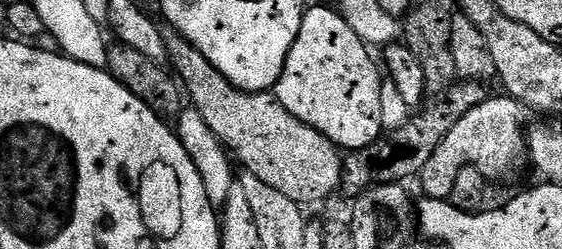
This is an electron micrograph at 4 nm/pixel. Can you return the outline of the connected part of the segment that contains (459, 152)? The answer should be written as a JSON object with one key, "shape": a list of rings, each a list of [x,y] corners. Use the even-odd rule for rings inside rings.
{"shape":[[[494,96],[487,97],[484,104],[480,104],[476,108],[472,108],[464,116],[460,116],[460,121],[457,122],[456,128],[452,128],[452,132],[448,132],[448,136],[444,136],[444,140],[436,148],[436,152],[432,152],[432,157],[428,159],[428,164],[424,164],[420,175],[420,183],[422,182],[422,194],[428,198],[440,198],[443,200],[449,199],[450,189],[452,188],[452,183],[456,181],[456,172],[460,172],[460,168],[465,166],[475,166],[480,168],[480,172],[484,172],[484,176],[488,180],[495,180],[494,178],[506,178],[509,174],[514,174],[522,165],[527,165],[528,162],[528,138],[524,133],[524,126],[522,130],[522,121],[525,120],[526,114],[528,114],[527,107],[524,106],[521,102],[518,102],[516,99],[509,96],[501,96],[502,98],[494,98]]]}

